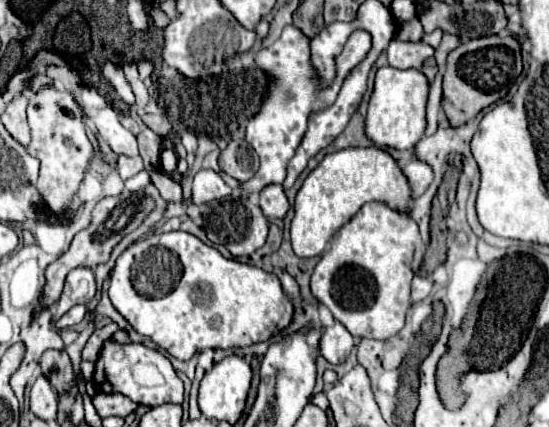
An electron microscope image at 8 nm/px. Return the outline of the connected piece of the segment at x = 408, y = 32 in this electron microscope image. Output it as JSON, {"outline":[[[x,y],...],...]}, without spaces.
{"outline":[[[414,18],[414,20],[410,20],[410,22],[402,22],[400,32],[396,34],[396,38],[398,38],[398,40],[416,42],[416,40],[422,38],[422,34],[424,34],[424,32],[422,32],[422,24],[420,24],[418,18]]]}

